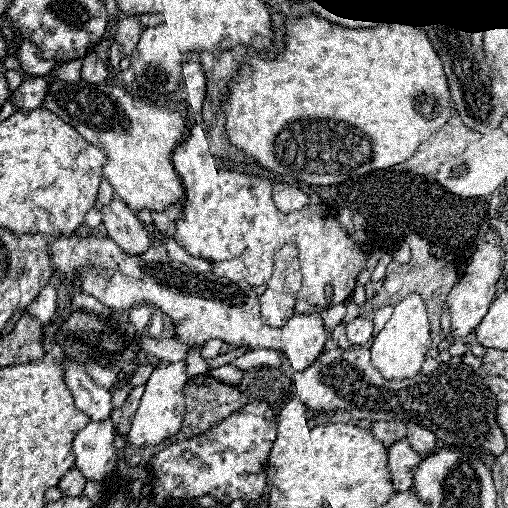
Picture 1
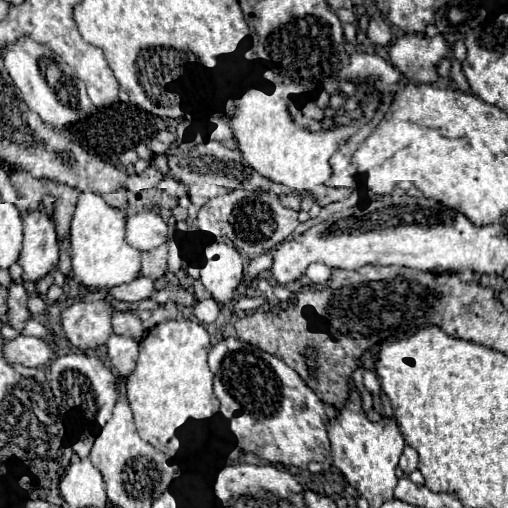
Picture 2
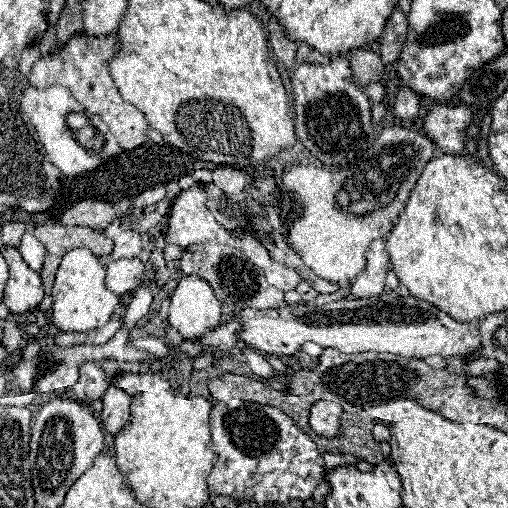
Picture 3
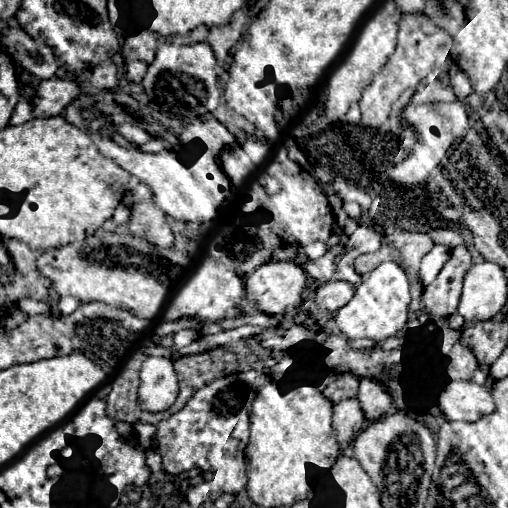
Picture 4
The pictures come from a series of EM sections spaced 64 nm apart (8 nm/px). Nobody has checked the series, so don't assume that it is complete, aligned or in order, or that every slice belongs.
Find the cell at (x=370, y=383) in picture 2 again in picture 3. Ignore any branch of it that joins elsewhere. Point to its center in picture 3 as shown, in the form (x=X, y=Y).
(x=381, y=433)

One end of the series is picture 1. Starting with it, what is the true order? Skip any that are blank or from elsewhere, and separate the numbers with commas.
1, 4, 3, 2

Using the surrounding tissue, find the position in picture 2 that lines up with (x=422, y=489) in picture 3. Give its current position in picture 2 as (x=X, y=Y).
(x=422, y=420)

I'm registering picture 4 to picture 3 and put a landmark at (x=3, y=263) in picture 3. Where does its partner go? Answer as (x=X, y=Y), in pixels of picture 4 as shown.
(x=463, y=273)

